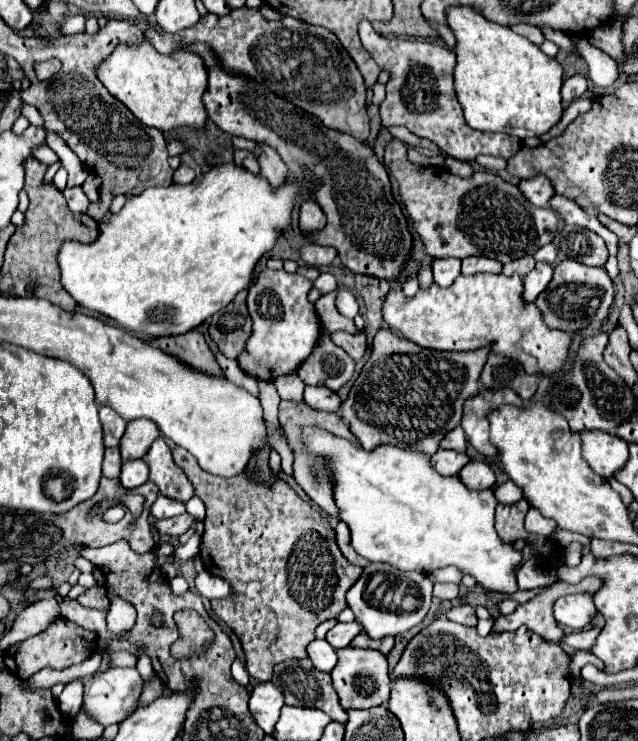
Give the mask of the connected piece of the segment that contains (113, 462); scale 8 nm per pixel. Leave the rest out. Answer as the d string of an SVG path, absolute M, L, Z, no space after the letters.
M106 448L104 462L102 462L102 472L104 472L104 476L106 476L106 478L118 478L120 466L122 466L122 460L120 460L118 448Z

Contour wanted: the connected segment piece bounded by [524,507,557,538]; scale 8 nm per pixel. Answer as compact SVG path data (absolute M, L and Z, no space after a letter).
M533 507L530 512L529 518L525 521L524 525L528 532L543 536L545 538L550 537L552 532L556 529L556 522L542 516L538 509Z

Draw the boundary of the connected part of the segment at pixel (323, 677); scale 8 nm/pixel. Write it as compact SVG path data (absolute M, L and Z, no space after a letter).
M306 658L306 660L286 660L286 662L280 662L280 664L274 668L274 676L272 676L270 682L284 694L284 702L286 702L288 706L318 708L318 710L326 712L334 722L346 724L348 714L346 714L346 710L340 706L338 696L336 696L336 692L334 692L334 688L332 688L332 676L326 674L326 672L316 670L308 658Z

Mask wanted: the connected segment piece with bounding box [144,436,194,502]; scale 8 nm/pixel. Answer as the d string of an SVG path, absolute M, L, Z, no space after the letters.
M162 436L152 442L144 460L150 468L150 480L160 488L160 494L174 500L182 500L182 502L186 502L194 494L190 480L174 464L170 446L164 442Z

